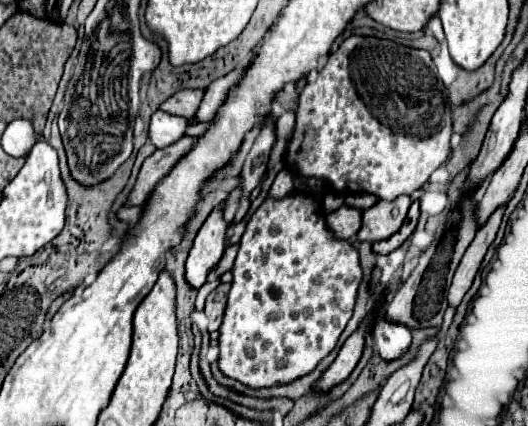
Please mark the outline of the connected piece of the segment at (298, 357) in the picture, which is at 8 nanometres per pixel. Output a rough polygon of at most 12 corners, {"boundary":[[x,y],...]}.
{"boundary":[[323,201],[249,217],[219,371],[287,385],[327,357],[363,279]]}

